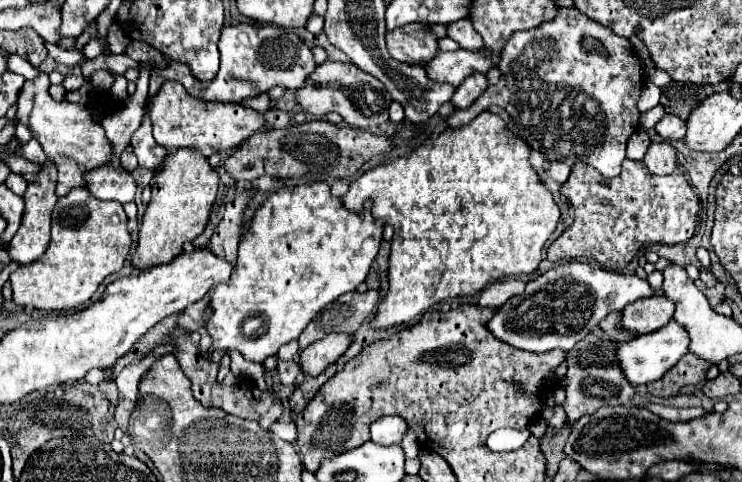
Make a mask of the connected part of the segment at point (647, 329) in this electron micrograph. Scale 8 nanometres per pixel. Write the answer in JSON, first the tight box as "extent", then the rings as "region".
{"extent":[622,295,674,335],"region":[[[654,295],[648,299],[634,301],[624,309],[622,327],[628,331],[638,331],[640,335],[658,331],[674,317],[674,305],[664,295]]]}

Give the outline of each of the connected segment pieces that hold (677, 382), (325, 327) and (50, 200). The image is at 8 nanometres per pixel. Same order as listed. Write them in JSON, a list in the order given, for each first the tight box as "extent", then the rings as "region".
[{"extent":[648,353,710,399],"region":[[[686,353],[686,357],[682,357],[682,361],[678,361],[660,381],[650,383],[648,391],[664,399],[674,397],[684,385],[698,385],[700,381],[704,381],[710,365],[710,361],[704,361],[694,353]]]},{"extent":[300,289,380,349],"region":[[[370,289],[366,293],[344,293],[332,305],[324,307],[300,335],[300,349],[306,349],[310,343],[326,337],[328,333],[354,333],[362,321],[374,311],[380,293]]]},{"extent":[8,161,58,265],"region":[[[52,161],[42,163],[38,175],[34,181],[28,183],[28,189],[24,193],[24,217],[22,217],[22,225],[18,229],[18,233],[12,237],[12,247],[8,249],[12,261],[20,263],[20,265],[28,265],[32,261],[36,261],[48,247],[50,241],[50,213],[58,201],[56,193],[56,165]]]}]

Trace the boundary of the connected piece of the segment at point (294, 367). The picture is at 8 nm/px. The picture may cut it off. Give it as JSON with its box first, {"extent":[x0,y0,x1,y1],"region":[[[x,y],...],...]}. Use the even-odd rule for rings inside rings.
{"extent":[278,361,302,385],"region":[[[278,361],[278,373],[284,385],[292,385],[302,375],[302,369],[298,361]]]}

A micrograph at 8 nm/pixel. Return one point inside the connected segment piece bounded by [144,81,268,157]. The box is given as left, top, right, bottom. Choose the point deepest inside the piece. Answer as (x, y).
(178, 119)

